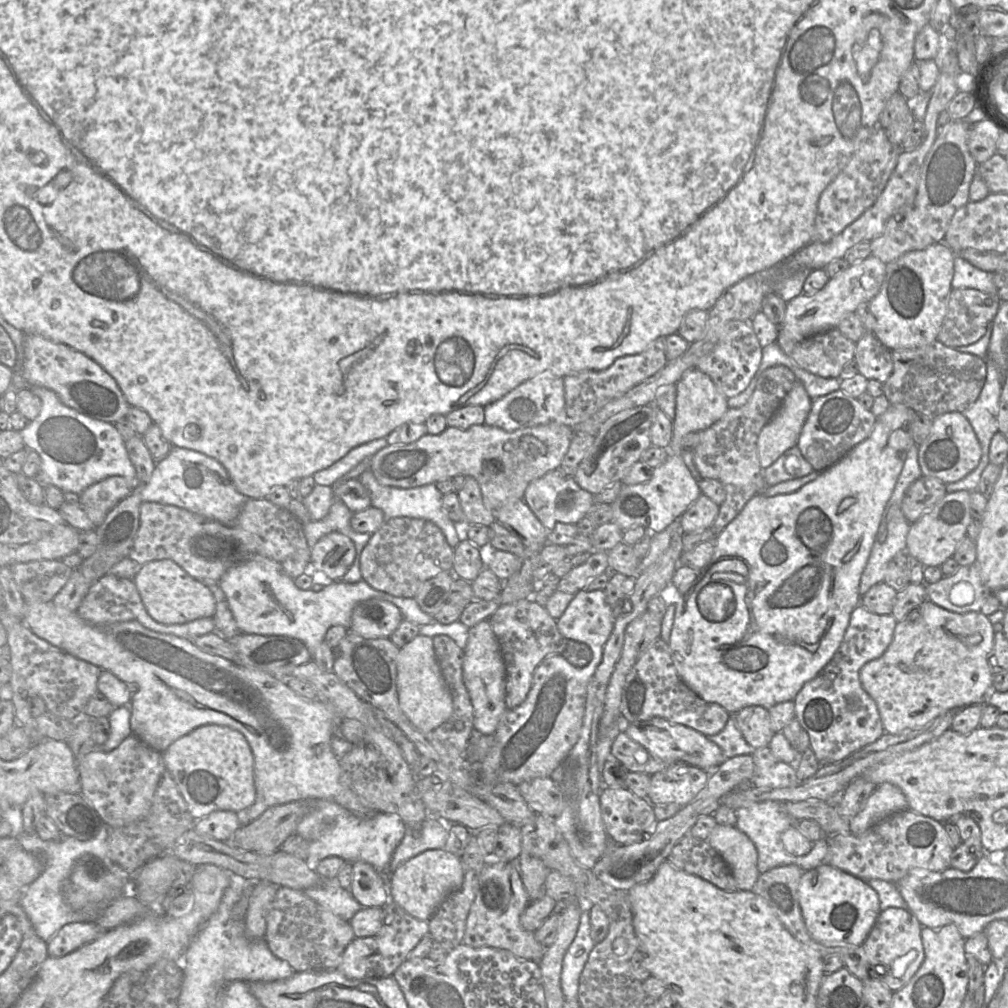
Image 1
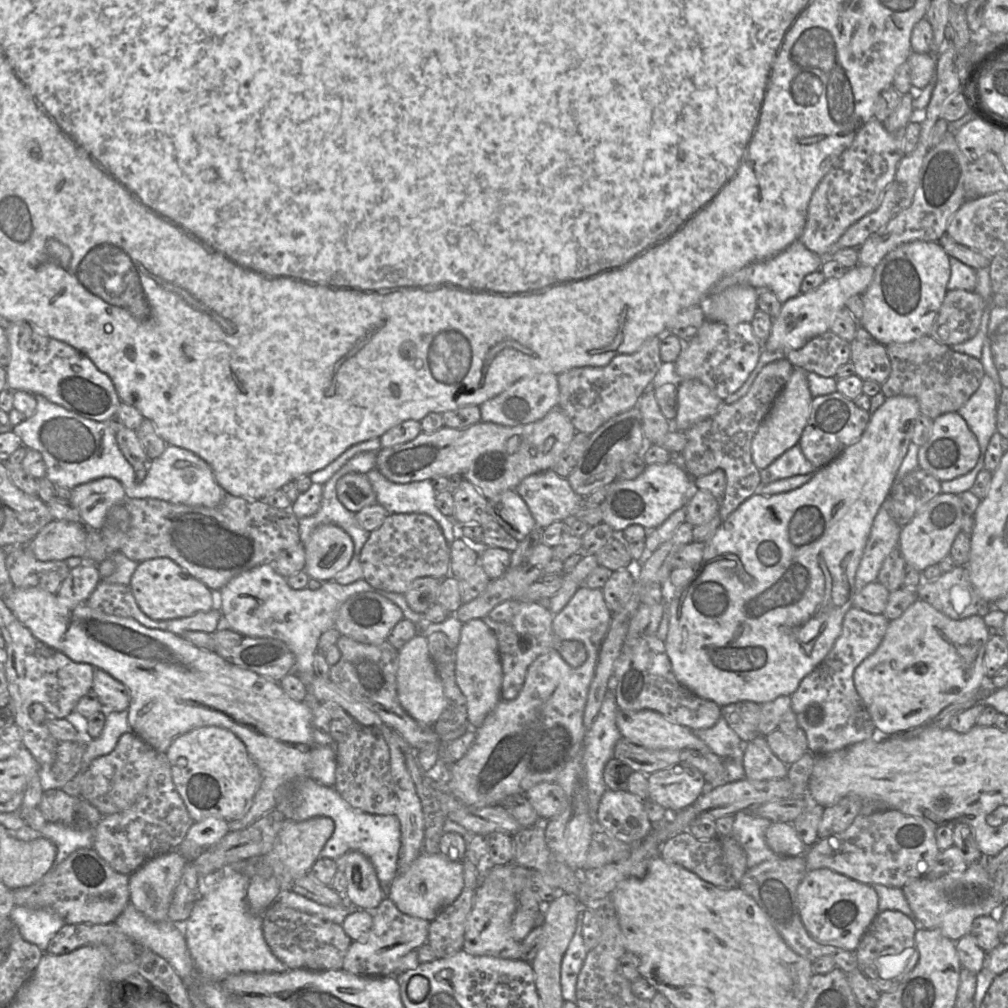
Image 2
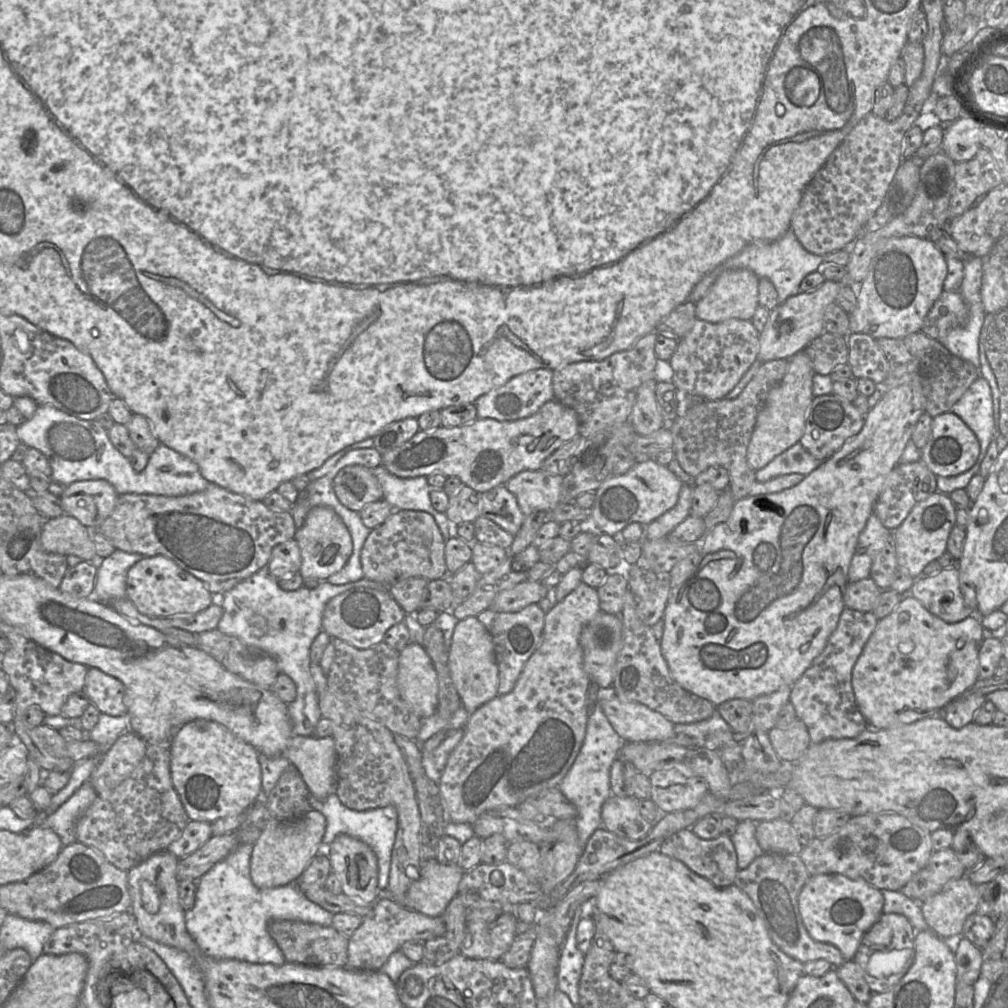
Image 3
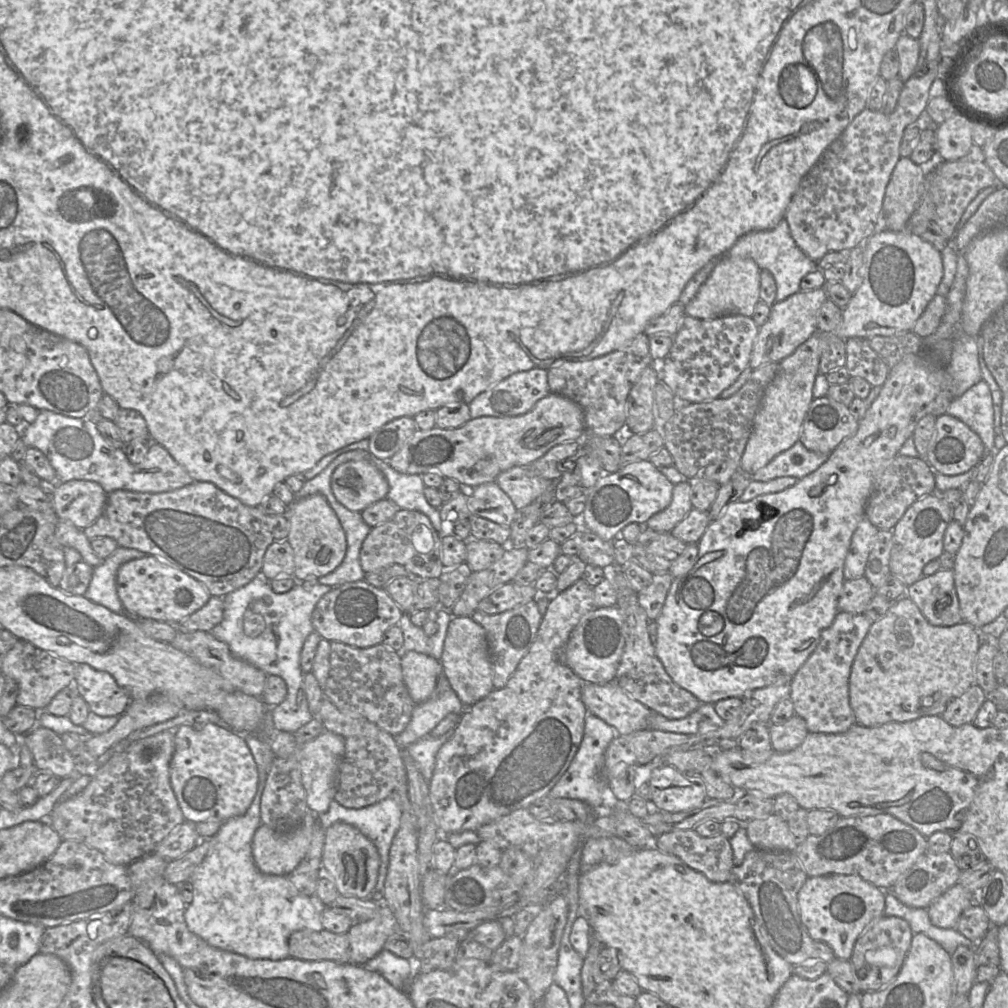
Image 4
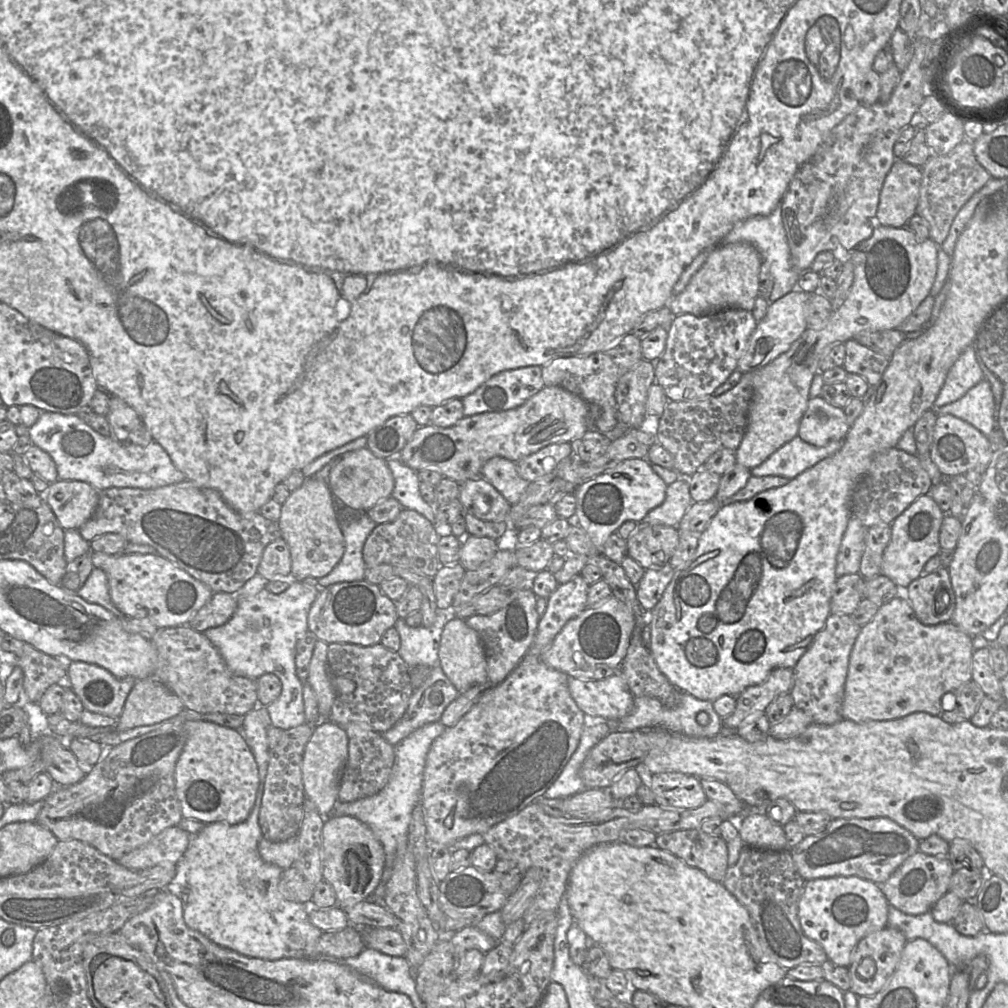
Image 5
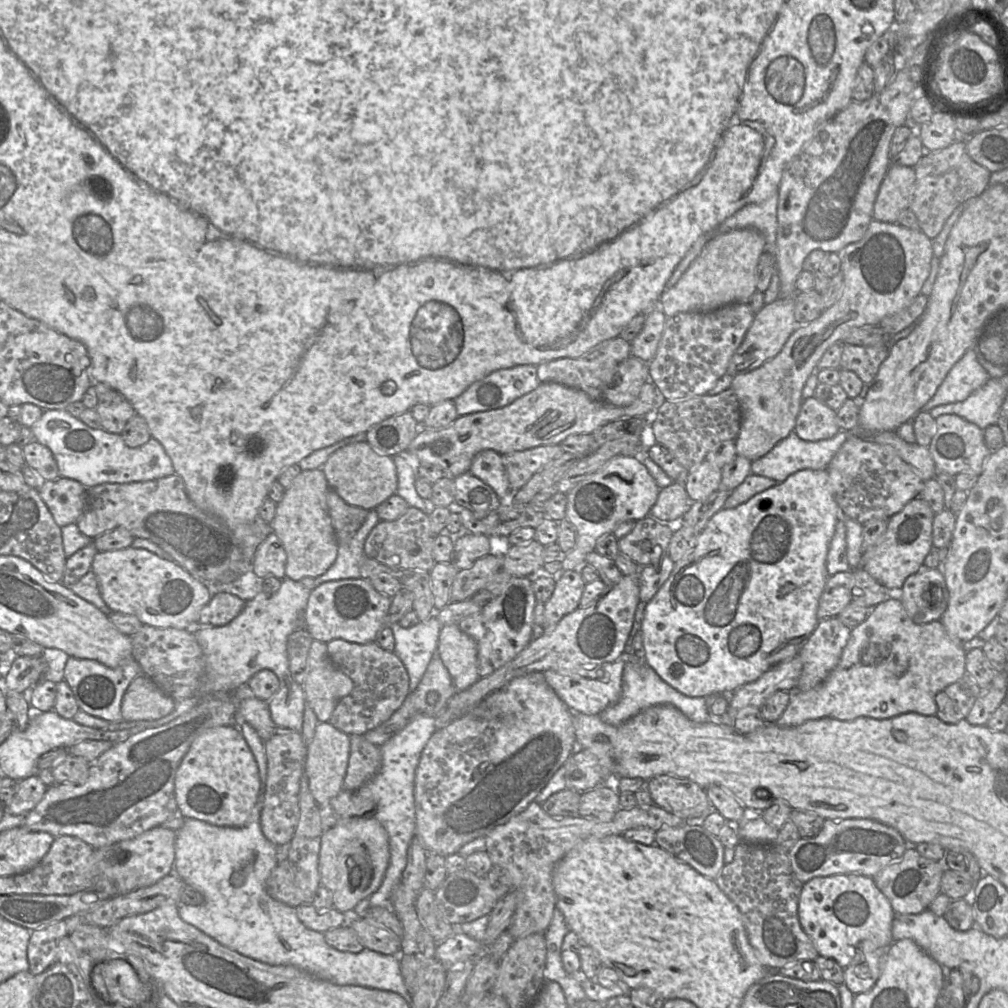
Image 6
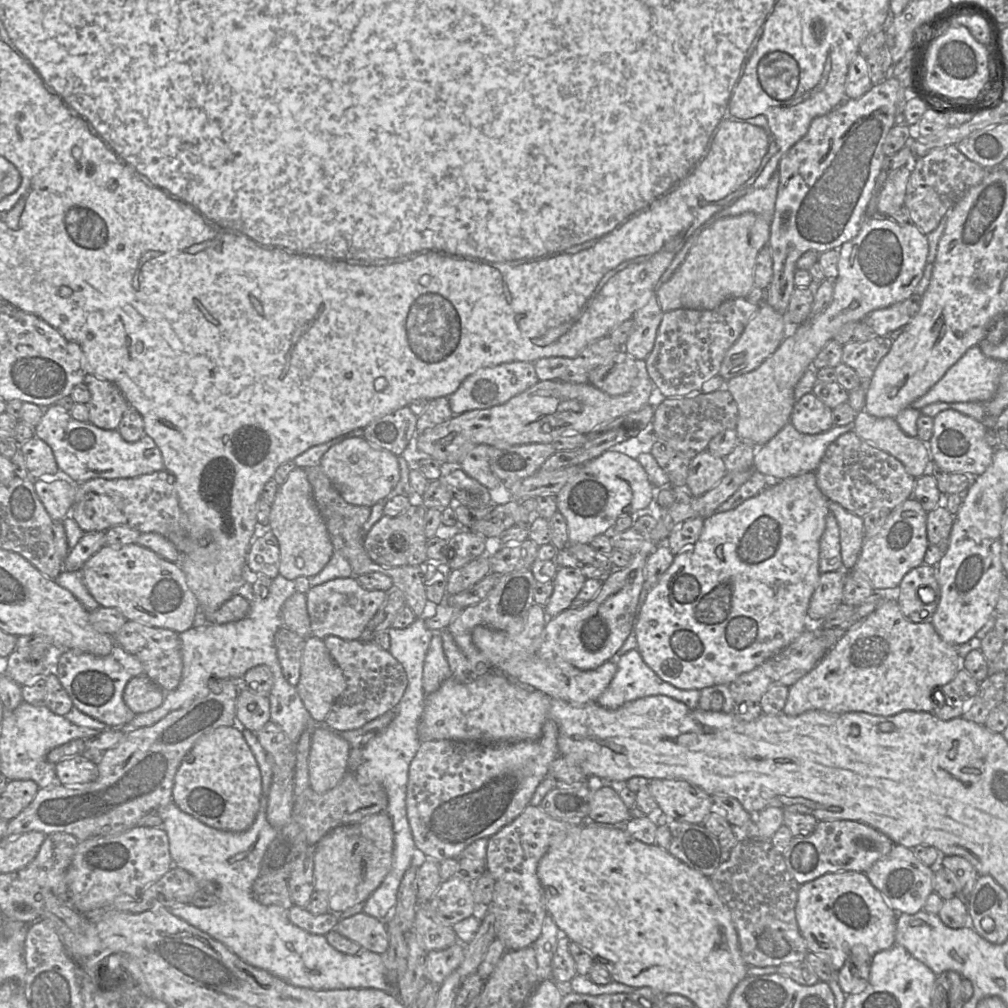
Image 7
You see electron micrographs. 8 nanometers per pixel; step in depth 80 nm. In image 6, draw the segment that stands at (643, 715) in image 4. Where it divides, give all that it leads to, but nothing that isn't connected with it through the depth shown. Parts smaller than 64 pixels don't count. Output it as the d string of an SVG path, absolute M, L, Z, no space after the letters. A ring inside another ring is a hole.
M624 652L616 661L603 665L603 676L598 679L586 678L577 674L561 674L552 670L543 672L548 685L558 697L573 711L596 715L615 704L622 694L622 676L628 655Z

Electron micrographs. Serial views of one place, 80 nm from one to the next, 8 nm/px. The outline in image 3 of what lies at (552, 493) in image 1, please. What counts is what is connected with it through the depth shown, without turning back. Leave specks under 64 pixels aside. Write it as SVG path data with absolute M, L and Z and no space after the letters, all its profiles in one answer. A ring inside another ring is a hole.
M541 470L522 471L507 481L505 487L515 495L522 513L553 511L563 502L563 477Z

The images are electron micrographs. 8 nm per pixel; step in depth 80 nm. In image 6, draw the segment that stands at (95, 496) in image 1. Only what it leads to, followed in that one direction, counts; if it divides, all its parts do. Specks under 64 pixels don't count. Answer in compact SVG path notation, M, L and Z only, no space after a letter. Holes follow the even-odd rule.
M74 479L46 480L36 490L60 528L76 523L85 509L87 488Z

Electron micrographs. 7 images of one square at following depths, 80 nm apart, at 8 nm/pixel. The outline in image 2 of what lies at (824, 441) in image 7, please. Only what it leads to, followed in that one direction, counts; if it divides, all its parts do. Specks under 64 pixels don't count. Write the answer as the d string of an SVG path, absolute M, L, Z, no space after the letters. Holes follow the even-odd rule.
M797 444L785 451L767 468L760 470L762 485L796 475L815 473L817 469L805 457Z

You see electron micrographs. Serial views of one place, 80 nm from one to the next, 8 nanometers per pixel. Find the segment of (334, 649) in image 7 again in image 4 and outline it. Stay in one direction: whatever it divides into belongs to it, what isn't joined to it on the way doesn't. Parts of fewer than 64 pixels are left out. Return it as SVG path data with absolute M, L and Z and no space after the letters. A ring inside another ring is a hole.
M331 641L330 672L323 691L324 697L330 699L343 713L351 717L364 718L393 736L400 734L406 728L415 707L404 683L401 654L389 649L383 643L367 648L358 648L338 641Z

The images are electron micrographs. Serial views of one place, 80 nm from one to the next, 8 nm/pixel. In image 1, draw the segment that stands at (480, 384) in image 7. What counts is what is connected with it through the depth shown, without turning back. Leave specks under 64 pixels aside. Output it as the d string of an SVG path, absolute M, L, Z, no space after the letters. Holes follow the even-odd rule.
M539 374L524 381L501 399L485 406L485 424L515 431L534 427L554 420L565 420L565 389L563 377Z

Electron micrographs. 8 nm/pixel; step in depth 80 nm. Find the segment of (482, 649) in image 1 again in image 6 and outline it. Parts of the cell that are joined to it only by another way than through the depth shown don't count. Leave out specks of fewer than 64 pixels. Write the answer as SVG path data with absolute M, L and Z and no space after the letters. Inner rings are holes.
M458 625L442 627L437 652L449 671L457 691L464 691L479 680L477 644Z

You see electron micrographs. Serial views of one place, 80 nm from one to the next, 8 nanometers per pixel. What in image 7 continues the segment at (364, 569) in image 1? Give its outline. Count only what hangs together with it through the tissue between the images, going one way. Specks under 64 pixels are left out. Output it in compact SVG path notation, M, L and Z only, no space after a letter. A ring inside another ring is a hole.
M411 505L407 511L397 517L383 515L364 539L364 549L370 559L384 567L424 566L428 563L426 552L428 539L425 535L426 510L423 505Z

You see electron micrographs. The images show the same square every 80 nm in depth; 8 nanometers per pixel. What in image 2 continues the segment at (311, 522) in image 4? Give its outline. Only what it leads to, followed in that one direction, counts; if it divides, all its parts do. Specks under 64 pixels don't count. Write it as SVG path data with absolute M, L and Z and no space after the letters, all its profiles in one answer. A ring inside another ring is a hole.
M333 524L317 526L309 541L303 545L305 550L304 571L311 579L321 582L333 581L335 575L348 566L354 554L352 538L342 528Z

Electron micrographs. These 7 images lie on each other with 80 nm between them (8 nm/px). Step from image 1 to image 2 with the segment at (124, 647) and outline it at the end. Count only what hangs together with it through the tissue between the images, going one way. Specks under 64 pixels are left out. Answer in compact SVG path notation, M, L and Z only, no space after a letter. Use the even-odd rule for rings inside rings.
M15 588L8 594L5 594L1 599L3 599L6 606L12 611L16 618L30 630L35 638L37 638L47 646L64 653L67 657L75 662L88 663L95 668L100 668L106 671L112 677L126 685L130 690L130 704L127 709L130 731L133 731L156 751L165 752L176 737L195 728L209 725L215 725L229 729L243 741L248 753L250 754L251 758L253 759L261 773L261 782L256 795L252 799L245 812L240 817L228 822L230 831L243 829L252 824L255 820L257 820L265 813L275 809L279 799L279 794L281 794L281 788L283 786L285 786L286 784L291 784L299 778L309 777L306 776L306 763L309 761L309 753L312 751L313 747L316 746L316 743L314 742L312 736L313 714L310 707L305 701L293 700L281 688L279 682L275 682L255 672L236 666L228 660L219 656L214 651L197 648L192 643L184 639L181 635L160 629L147 628L133 618L109 615L100 610L90 608L85 602L72 603L69 600L59 597L58 594L52 594L39 588Z

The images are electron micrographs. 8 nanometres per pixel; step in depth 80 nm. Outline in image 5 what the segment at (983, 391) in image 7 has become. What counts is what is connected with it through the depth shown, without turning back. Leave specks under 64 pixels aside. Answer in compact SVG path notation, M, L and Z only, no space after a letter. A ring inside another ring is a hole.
M970 345L950 368L931 410L957 401L983 379L985 377L976 360L974 345Z

